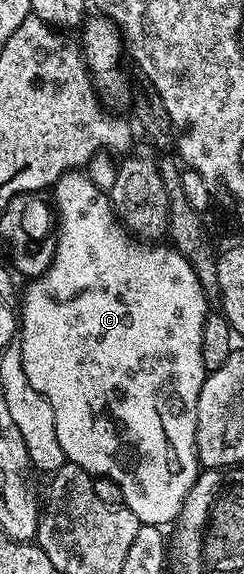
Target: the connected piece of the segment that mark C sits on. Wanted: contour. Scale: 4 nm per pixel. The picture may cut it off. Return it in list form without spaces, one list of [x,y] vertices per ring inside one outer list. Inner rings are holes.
[[[84,171],[64,173],[54,186],[54,209],[58,214],[56,254],[48,270],[29,284],[32,286],[25,291],[24,297],[22,293],[22,314],[18,319],[18,348],[22,367],[34,391],[41,393],[50,403],[50,407],[54,407],[54,427],[58,431],[58,443],[62,443],[65,458],[90,474],[114,479],[114,483],[122,487],[123,505],[134,511],[141,525],[168,527],[180,514],[182,503],[202,469],[201,461],[197,457],[196,428],[199,392],[202,391],[206,376],[202,361],[202,333],[210,306],[198,283],[198,275],[194,275],[194,267],[190,267],[188,260],[171,244],[145,243],[133,237],[117,217],[111,196],[105,190],[103,193],[86,174]]]

